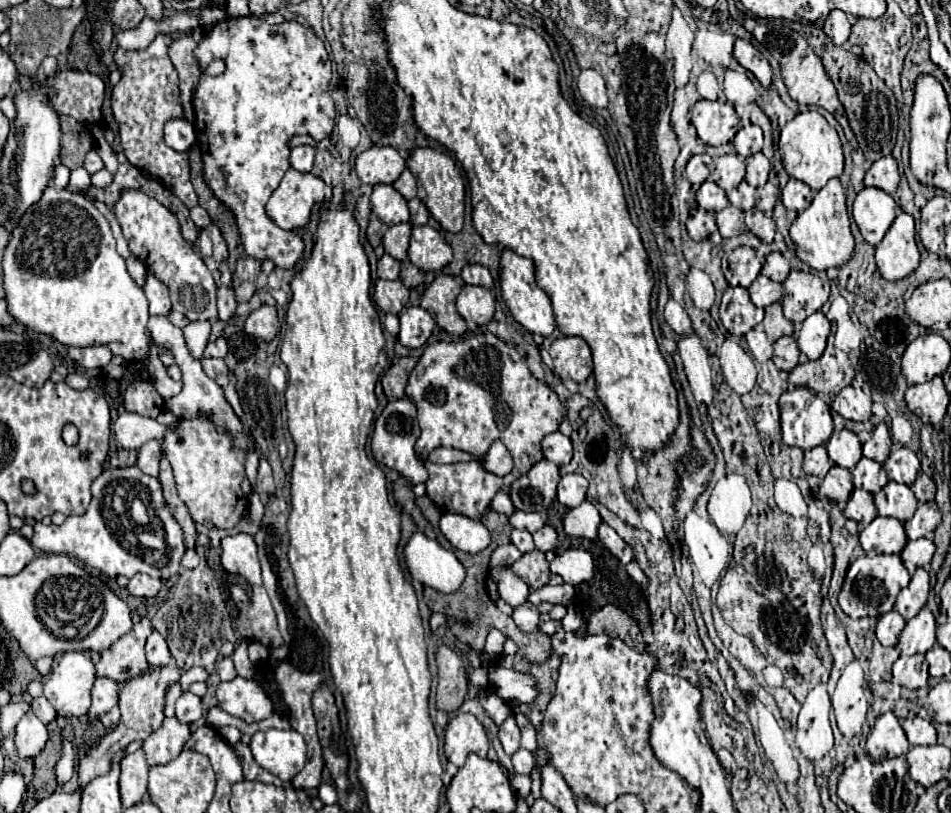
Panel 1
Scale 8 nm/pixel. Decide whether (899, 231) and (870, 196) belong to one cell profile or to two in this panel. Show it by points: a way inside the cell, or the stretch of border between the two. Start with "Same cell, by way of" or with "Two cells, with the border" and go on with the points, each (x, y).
Two cells, with the border (876, 246), (883, 240), (885, 233), (887, 233), (889, 227), (891, 227), (891, 225), (893, 224), (893, 221), (895, 220), (898, 211)

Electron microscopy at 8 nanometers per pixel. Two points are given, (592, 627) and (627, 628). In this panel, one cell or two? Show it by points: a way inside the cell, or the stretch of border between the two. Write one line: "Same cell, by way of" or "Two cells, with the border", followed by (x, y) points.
Same cell, by way of (624, 625)

